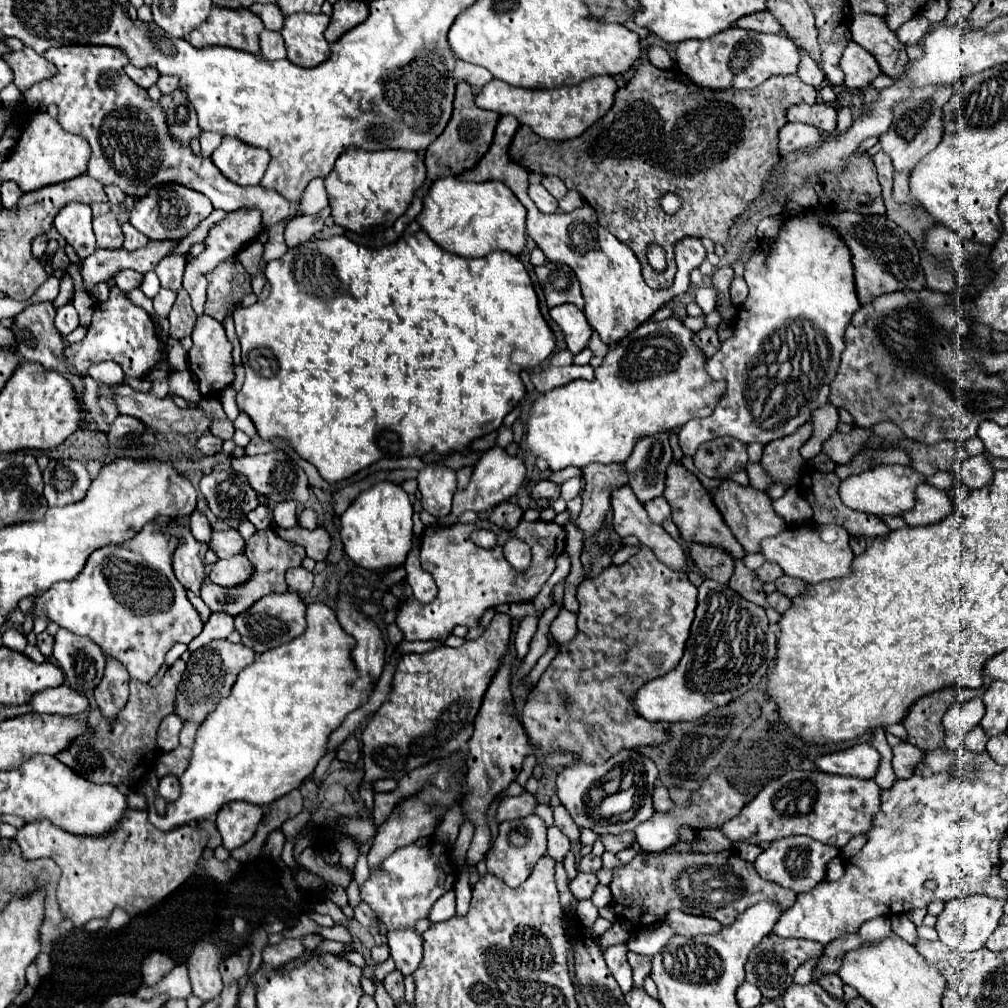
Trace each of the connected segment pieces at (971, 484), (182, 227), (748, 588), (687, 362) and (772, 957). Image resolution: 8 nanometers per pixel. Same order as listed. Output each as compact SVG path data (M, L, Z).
M978 454L978 456L972 456L972 458L966 458L958 464L954 464L952 472L956 472L956 478L968 486L968 488L980 488L980 486L986 486L992 482L992 474L994 474L994 468L990 466L990 462L986 460L984 454Z
M158 184L148 190L146 196L138 198L130 210L130 224L146 234L150 240L164 240L164 238L184 238L188 236L204 218L210 216L212 212L212 202L196 192L188 190L182 184Z
M736 560L736 570L734 570L728 586L730 586L736 594L740 594L744 600L754 602L754 604L758 604L758 606L762 606L762 608L768 608L766 594L762 592L762 582L758 580L756 572L748 570L748 568L742 564L742 560Z
M666 318L662 322L644 322L640 324L634 332L630 332L626 338L622 338L616 346L612 346L612 350L606 354L606 358L602 360L602 364L596 368L596 376L594 380L586 382L586 380L574 380L566 386L560 386L560 388L554 388L546 394L542 394L528 410L528 418L526 418L526 434L524 434L524 440L526 440L526 446L530 450L530 454L534 458L542 458L548 462L548 470L552 472L558 472L558 470L564 470L568 466L578 466L578 468L584 468L586 464L592 464L592 462L598 462L598 464L614 464L614 462L626 462L628 460L628 454L632 454L632 448L638 440L646 438L646 436L652 436L652 434L658 434L658 432L670 432L674 428L680 428L684 426L688 420L696 418L696 416L708 416L712 414L716 402L720 400L720 394L724 394L724 382L712 382L712 378L708 378L706 370L704 370L704 354L694 346L692 342L692 336L694 332L690 332L682 322L680 318Z
M768 934L766 938L762 938L760 946L756 946L756 950L752 950L750 956L748 956L748 962L746 962L746 982L758 986L766 1000L774 1000L774 998L782 996L784 990L792 984L794 970L800 964L804 964L808 958L820 956L822 950L824 950L824 946L820 942L814 942L814 940L804 940L804 938L784 940L784 938L776 936L776 934Z

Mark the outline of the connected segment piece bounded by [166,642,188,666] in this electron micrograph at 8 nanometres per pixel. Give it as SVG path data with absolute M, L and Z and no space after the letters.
M182 642L174 644L174 646L168 650L168 654L166 654L166 666L172 666L172 664L174 664L186 650L188 650L186 644L182 644Z

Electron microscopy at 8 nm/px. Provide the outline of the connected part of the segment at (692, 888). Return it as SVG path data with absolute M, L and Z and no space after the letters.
M718 852L718 854L662 854L652 858L636 856L626 866L620 866L614 870L612 882L612 910L620 918L624 916L632 926L636 926L636 920L644 926L660 922L662 916L672 910L684 910L688 914L696 916L710 916L716 918L720 924L728 926L736 920L738 914L742 914L752 904L764 900L764 898L776 898L784 910L788 910L796 896L786 894L786 888L780 888L778 884L760 878L756 868L742 858L738 858L734 852Z

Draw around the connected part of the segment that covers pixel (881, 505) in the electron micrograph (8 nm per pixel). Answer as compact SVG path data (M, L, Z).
M900 464L876 466L872 470L846 478L840 484L840 498L852 510L860 510L876 516L900 516L902 512L914 506L914 488L920 482L924 482L924 476L916 474L910 466L900 466Z

